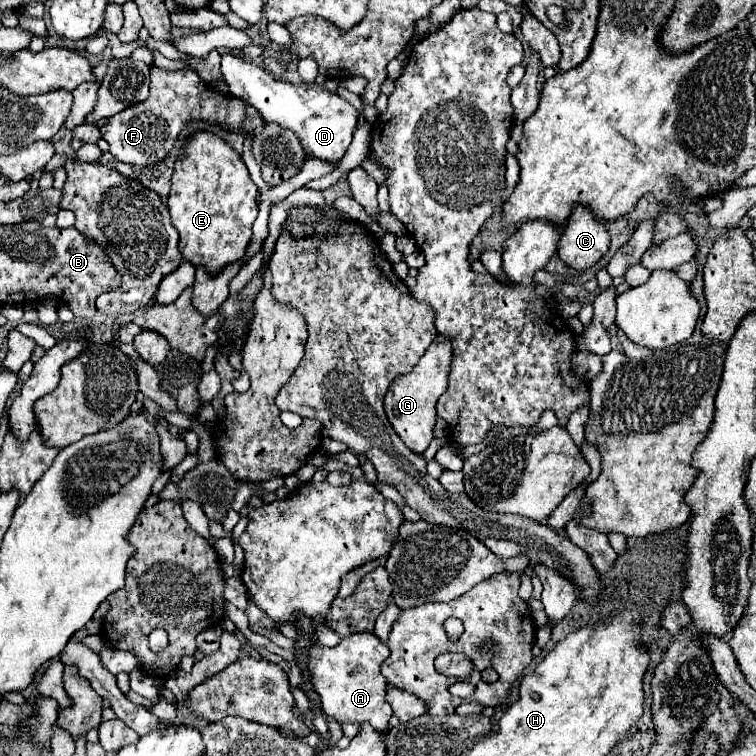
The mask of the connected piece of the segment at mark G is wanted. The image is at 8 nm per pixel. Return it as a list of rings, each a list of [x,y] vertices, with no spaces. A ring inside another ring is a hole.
[[[437,335],[437,339],[429,345],[425,355],[419,359],[417,367],[413,367],[411,373],[397,377],[385,397],[385,413],[389,423],[393,425],[395,433],[401,437],[401,441],[413,451],[423,453],[429,443],[433,441],[433,427],[435,427],[435,405],[437,399],[447,389],[447,375],[449,375],[449,363],[451,363],[451,341],[445,335]]]

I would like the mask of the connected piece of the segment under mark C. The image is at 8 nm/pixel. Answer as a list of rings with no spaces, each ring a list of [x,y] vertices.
[[[575,207],[557,245],[559,259],[577,271],[585,271],[593,267],[607,249],[609,233],[603,223],[593,219],[585,207]]]

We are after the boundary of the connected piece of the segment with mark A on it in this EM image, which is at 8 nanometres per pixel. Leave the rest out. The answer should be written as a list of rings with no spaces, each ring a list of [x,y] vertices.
[[[357,633],[339,641],[337,647],[329,649],[325,645],[311,645],[311,683],[321,697],[323,711],[339,723],[371,723],[375,731],[387,731],[389,719],[393,715],[385,701],[387,681],[379,667],[389,657],[389,649],[375,633]]]

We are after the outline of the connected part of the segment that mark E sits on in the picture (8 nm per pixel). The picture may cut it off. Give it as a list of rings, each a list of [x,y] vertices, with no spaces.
[[[199,131],[187,143],[185,153],[175,163],[169,193],[171,223],[179,233],[179,251],[185,261],[203,265],[217,275],[229,263],[239,261],[251,241],[251,225],[257,217],[257,185],[243,159],[219,137]]]

